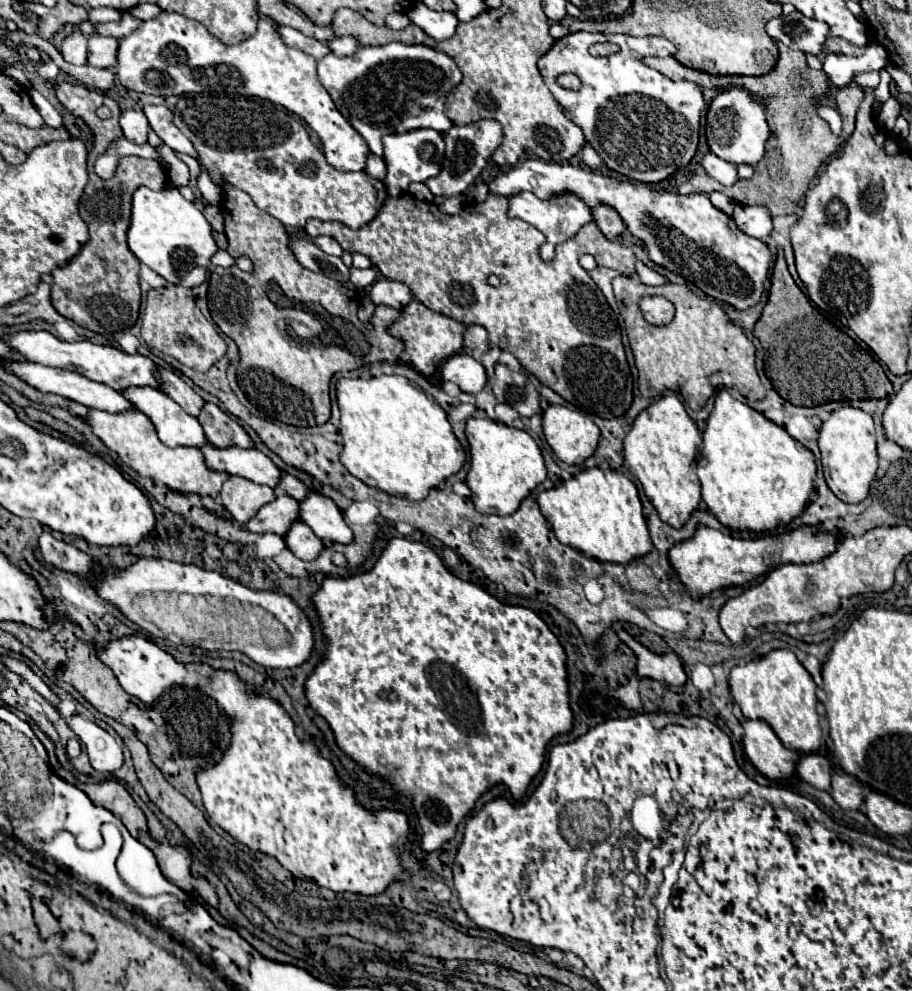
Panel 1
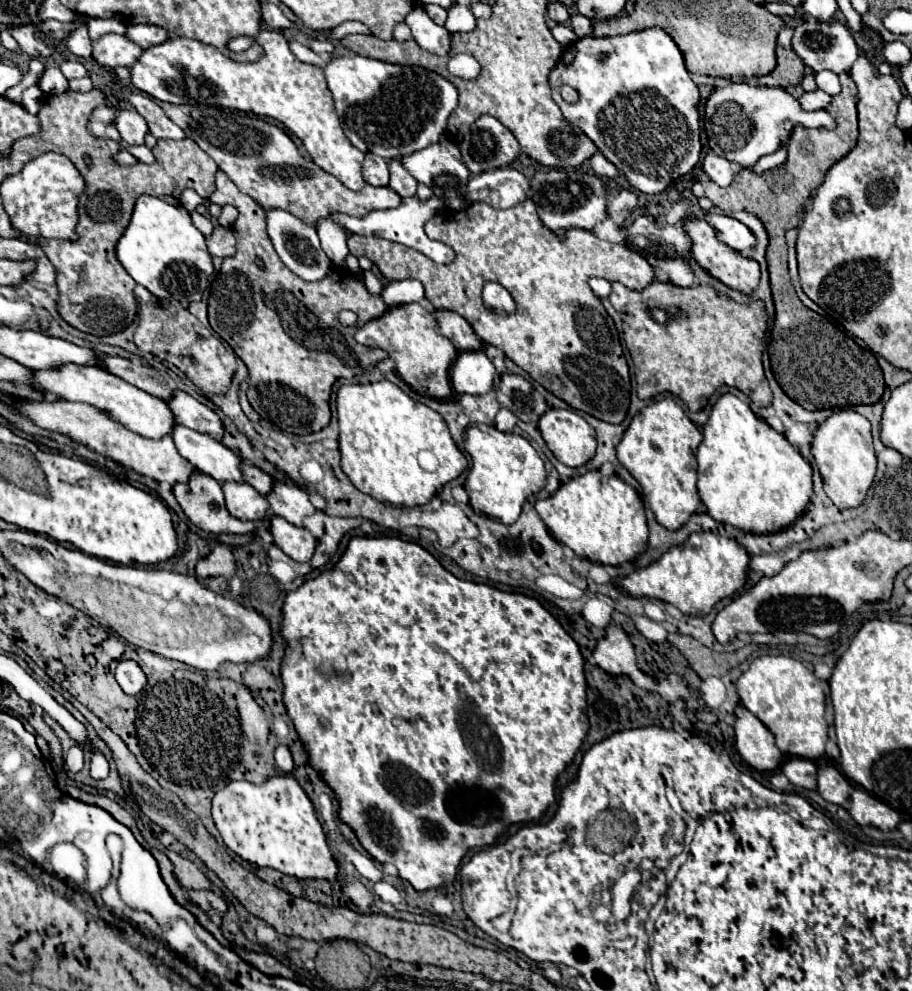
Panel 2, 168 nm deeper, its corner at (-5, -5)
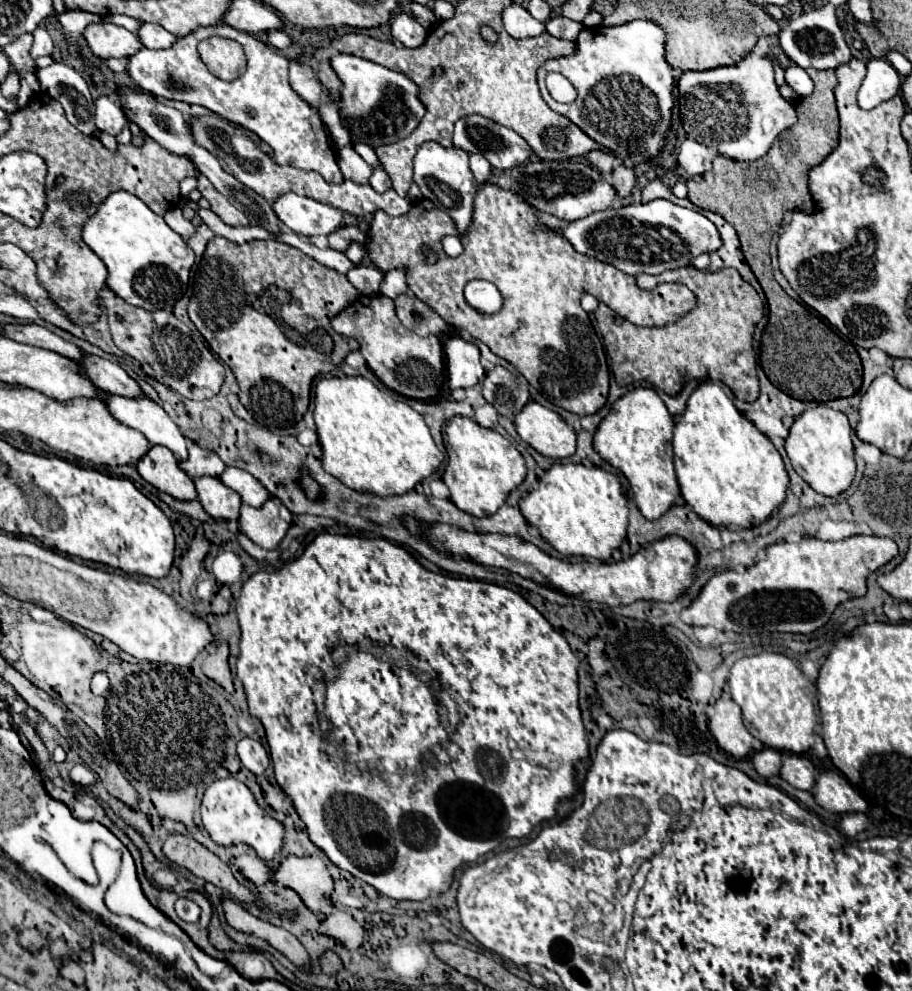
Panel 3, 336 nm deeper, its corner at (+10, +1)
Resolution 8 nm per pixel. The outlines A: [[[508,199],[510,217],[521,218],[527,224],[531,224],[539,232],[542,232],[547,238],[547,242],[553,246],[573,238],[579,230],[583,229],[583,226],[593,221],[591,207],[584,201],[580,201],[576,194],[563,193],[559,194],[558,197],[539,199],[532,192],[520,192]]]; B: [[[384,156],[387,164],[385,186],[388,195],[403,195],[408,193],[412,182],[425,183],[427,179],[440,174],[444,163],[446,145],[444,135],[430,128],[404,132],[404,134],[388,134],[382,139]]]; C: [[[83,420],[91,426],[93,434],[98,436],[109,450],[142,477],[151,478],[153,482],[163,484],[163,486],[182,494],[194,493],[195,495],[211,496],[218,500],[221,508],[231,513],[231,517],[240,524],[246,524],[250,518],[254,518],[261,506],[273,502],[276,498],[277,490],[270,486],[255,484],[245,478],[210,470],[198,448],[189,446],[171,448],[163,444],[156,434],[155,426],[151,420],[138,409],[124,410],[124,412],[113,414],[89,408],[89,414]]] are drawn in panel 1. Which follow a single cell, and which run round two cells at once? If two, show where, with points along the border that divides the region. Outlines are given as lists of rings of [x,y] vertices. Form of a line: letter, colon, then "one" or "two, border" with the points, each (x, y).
A: one
B: one
C: two, border (230, 477), (221, 485), (218, 491), (218, 500)

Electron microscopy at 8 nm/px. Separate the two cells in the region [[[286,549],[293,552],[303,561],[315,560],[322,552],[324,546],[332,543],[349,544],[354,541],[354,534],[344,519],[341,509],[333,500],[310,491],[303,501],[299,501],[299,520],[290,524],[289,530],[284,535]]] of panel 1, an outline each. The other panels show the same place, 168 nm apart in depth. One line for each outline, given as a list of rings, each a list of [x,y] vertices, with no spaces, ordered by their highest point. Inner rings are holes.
[[[310,491],[303,501],[299,501],[299,521],[304,522],[325,546],[332,543],[349,544],[354,534],[344,519],[341,509],[333,500]]]
[[[299,520],[290,524],[284,540],[286,549],[303,561],[315,560],[325,546],[323,541],[313,534],[311,528]]]

